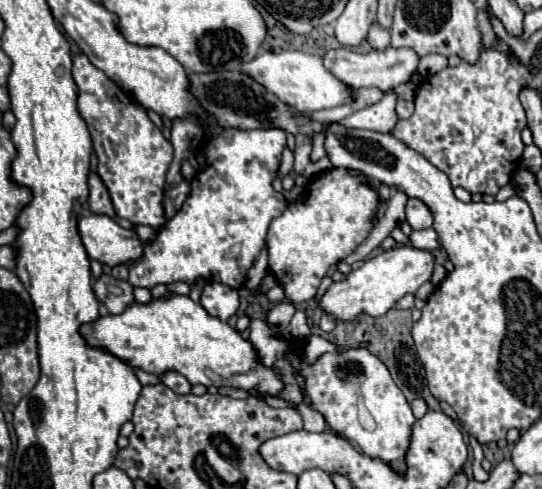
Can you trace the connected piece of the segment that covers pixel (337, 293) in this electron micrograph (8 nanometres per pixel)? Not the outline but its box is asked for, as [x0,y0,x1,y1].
[316,245,434,321]

